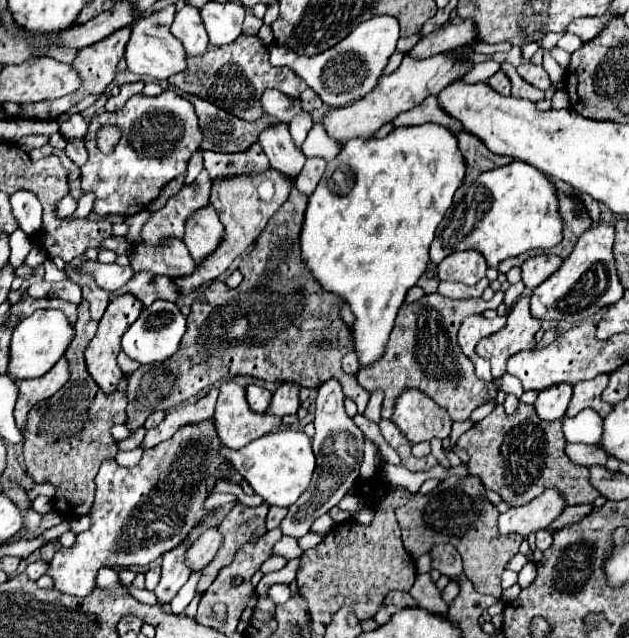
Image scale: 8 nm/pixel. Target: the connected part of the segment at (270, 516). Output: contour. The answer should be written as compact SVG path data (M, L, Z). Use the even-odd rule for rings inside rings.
M270 506L266 517L267 530L272 530L272 528L278 528L284 516L286 516L286 508L278 508L278 506Z

